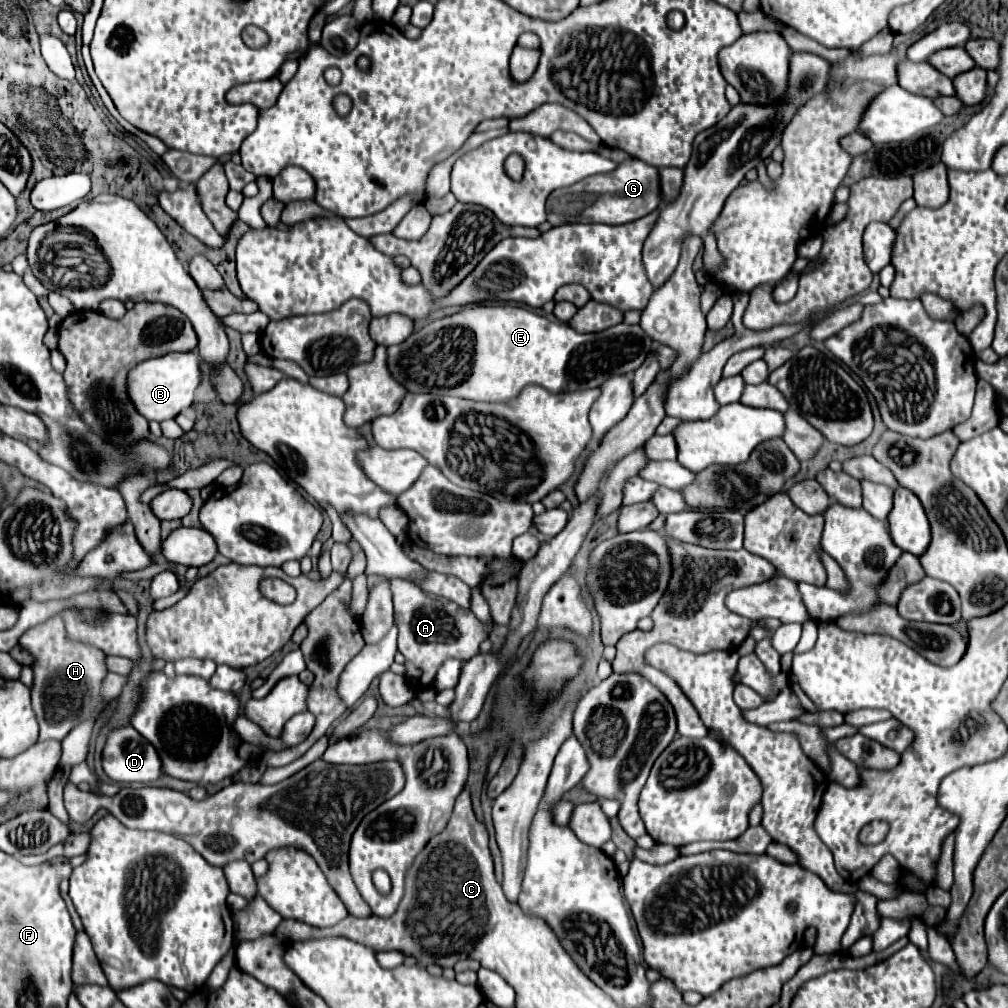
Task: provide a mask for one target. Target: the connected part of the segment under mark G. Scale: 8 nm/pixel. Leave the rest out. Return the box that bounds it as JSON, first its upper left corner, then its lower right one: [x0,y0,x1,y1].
[546,159,662,225]

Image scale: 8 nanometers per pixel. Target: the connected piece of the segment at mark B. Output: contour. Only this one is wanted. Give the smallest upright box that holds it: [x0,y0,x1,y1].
[130,351,202,423]

